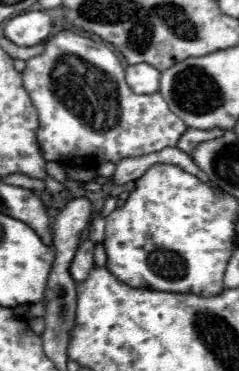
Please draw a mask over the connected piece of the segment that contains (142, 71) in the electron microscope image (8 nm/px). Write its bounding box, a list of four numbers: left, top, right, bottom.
[126,63,160,93]

